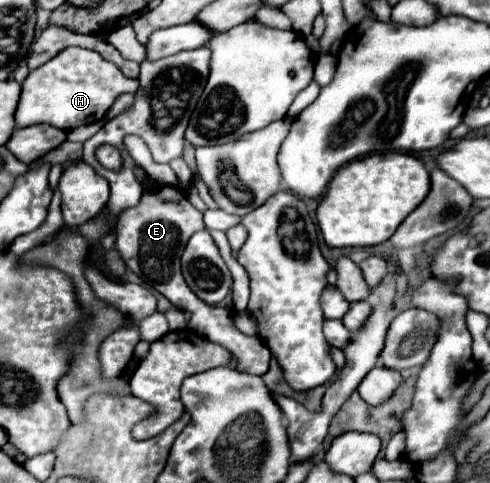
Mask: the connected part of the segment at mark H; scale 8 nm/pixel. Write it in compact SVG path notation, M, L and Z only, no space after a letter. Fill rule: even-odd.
M68 47L52 57L48 63L30 71L22 83L20 103L16 109L16 125L28 127L49 124L62 131L76 129L80 125L98 123L106 117L106 111L120 93L136 93L138 79L124 77L116 65L106 63L96 51Z

